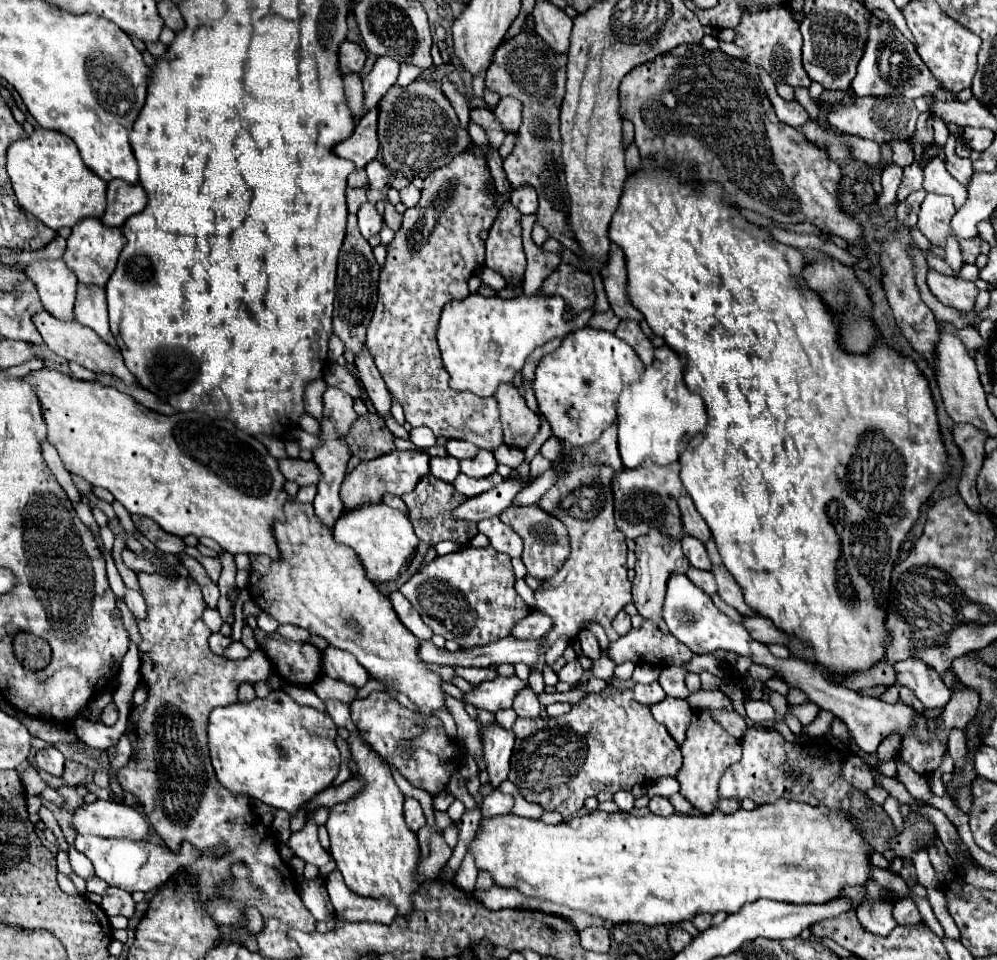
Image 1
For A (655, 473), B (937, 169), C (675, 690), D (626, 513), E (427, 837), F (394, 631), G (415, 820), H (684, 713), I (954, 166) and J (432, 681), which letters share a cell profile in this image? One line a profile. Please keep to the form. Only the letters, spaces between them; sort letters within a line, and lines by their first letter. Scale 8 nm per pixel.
A D
B
C
E
F J
G
H
I

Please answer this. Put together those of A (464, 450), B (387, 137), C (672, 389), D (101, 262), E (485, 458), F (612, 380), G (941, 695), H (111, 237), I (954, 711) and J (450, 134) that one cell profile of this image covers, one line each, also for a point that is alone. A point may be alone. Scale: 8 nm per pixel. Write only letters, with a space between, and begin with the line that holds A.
A
B J
C
D H
E
F
G
I

